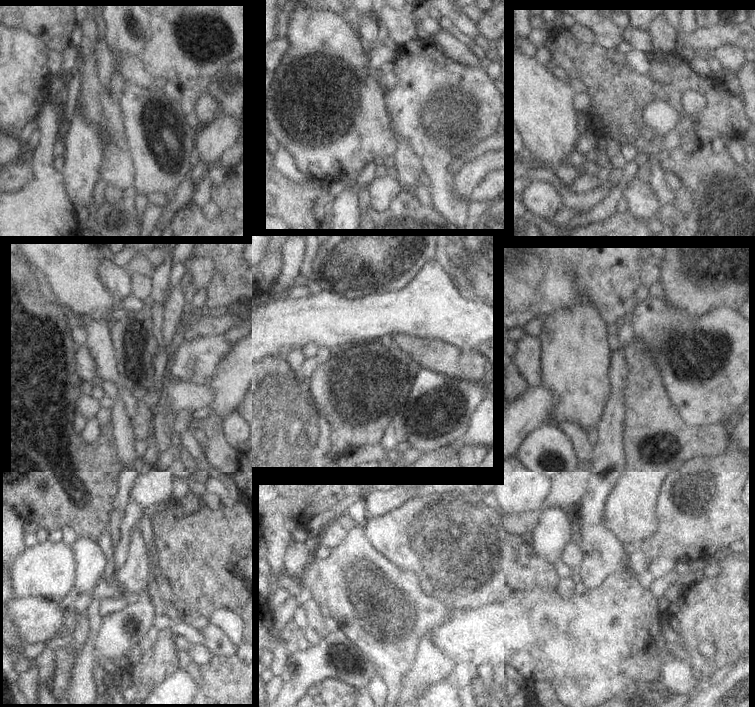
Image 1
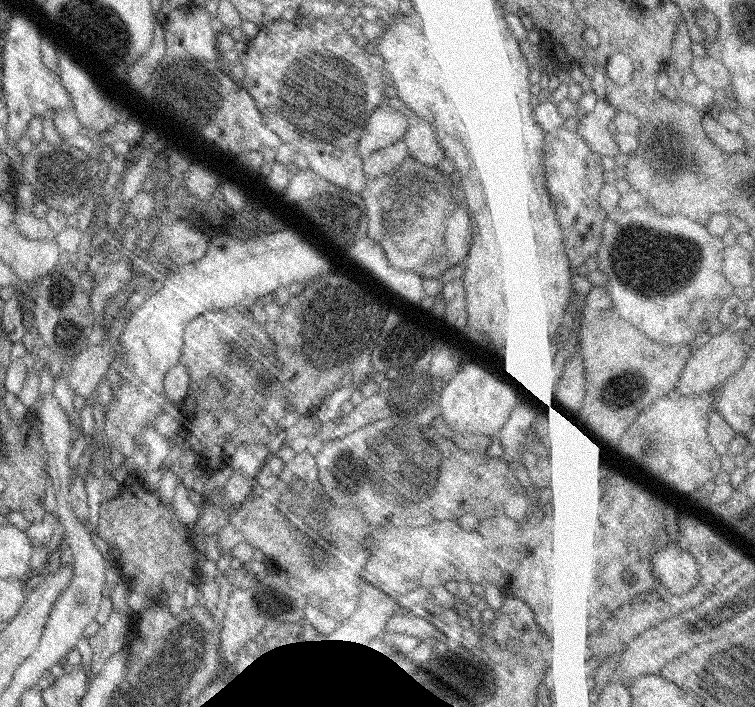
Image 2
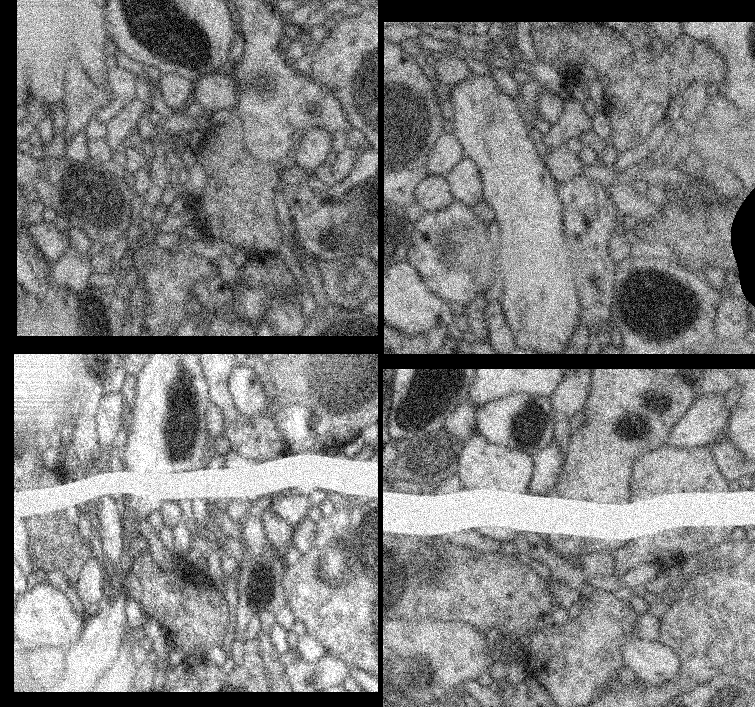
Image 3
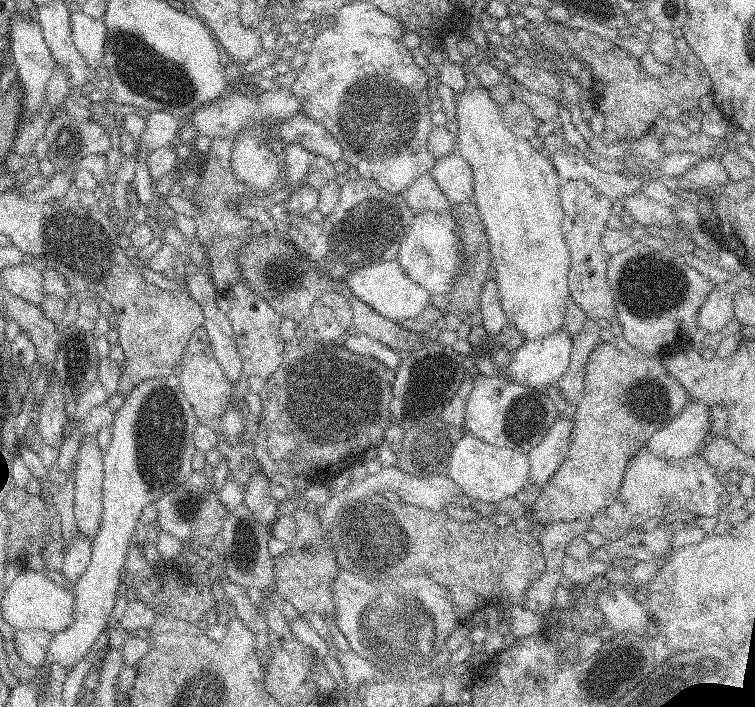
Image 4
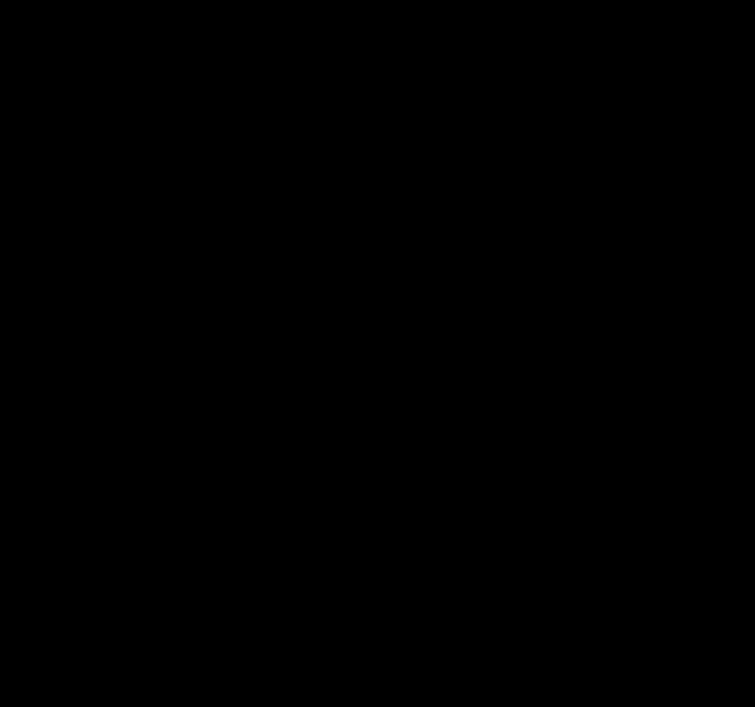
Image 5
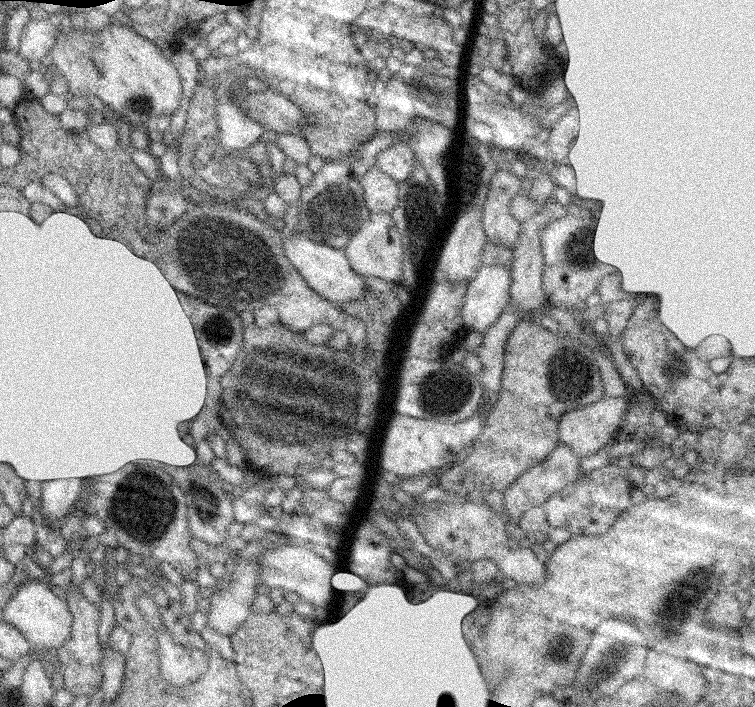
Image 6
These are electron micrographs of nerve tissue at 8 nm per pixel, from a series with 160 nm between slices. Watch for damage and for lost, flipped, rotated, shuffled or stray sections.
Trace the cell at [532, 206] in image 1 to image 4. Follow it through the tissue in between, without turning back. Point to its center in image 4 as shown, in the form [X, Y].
[451, 174]

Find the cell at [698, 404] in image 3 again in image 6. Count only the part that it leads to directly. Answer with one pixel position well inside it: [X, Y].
[585, 431]

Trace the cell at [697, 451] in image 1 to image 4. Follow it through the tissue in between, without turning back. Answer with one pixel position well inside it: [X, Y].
[626, 399]

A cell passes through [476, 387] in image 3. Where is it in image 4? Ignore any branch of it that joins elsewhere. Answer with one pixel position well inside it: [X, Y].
[540, 363]

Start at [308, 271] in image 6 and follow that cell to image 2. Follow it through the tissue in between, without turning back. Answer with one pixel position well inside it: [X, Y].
[246, 270]

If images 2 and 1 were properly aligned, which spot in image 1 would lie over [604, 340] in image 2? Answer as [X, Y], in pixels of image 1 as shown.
[638, 405]

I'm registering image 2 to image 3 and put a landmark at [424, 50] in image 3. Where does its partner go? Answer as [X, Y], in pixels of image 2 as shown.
[359, 11]

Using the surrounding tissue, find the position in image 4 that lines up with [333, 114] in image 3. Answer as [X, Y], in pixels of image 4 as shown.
[317, 143]

